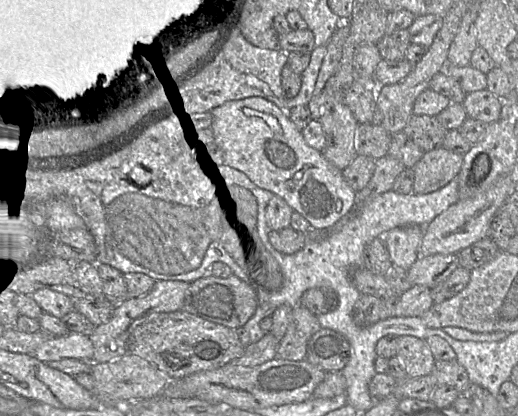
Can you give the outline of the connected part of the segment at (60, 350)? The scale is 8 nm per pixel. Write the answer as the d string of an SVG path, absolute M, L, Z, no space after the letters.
M69 332L63 336L51 337L34 352L34 356L43 363L64 358L92 361L94 354L90 335Z

